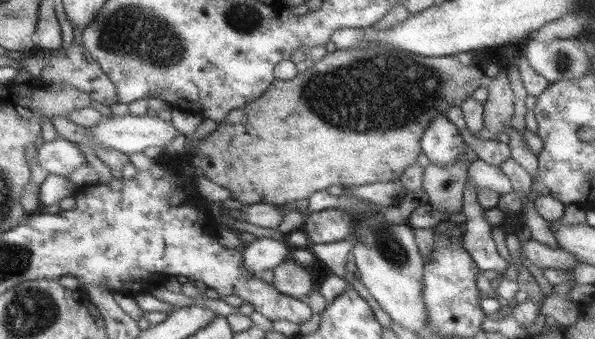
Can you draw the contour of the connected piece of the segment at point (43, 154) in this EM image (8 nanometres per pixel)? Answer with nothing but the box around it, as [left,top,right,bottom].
[36,137,84,177]

